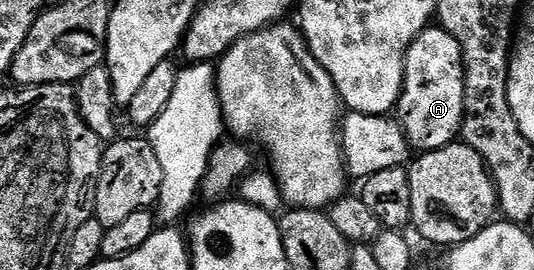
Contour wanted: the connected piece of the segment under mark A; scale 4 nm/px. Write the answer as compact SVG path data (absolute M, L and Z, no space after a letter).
M424 29L410 43L404 60L404 86L394 110L409 146L420 153L429 153L453 144L460 137L464 122L464 52L446 30Z

